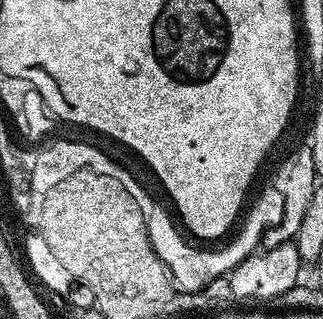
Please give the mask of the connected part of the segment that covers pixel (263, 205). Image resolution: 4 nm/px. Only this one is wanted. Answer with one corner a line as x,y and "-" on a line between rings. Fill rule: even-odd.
267,186
259,194
259,196
250,203
243,221
245,220
237,238
227,243
225,246
217,249
199,248
193,246
184,235
179,242
181,246
175,248
173,252
173,260
166,263
166,267
170,270
172,287
181,293
196,293
207,284
210,284
219,276
228,275
235,270
237,264
243,262
251,254
256,253
256,250
262,243
263,235
277,226
281,220
281,215
284,211
284,194
278,186
-
252,205
252,206
251,206
-
251,206
251,208
250,208

